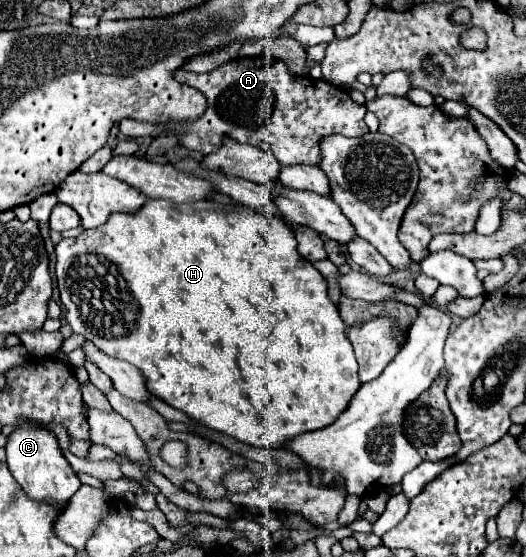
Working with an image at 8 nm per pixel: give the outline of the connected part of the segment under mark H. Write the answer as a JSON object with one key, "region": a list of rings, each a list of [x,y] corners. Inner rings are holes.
{"region":[[[162,198],[146,200],[144,206],[134,214],[116,212],[98,228],[84,230],[76,238],[62,238],[56,244],[56,280],[58,280],[60,300],[66,308],[66,320],[72,332],[82,334],[98,348],[104,348],[104,352],[108,352],[110,356],[116,356],[136,366],[144,376],[150,394],[186,412],[198,424],[224,432],[240,442],[252,446],[264,446],[264,448],[280,448],[292,436],[320,430],[336,420],[336,416],[348,406],[348,400],[360,386],[354,350],[346,336],[346,326],[338,314],[338,306],[328,298],[324,276],[298,254],[294,232],[284,220],[276,216],[264,216],[252,210],[250,206],[218,204],[214,200],[198,200],[186,206],[176,206]],[[94,256],[98,258],[102,272],[92,274],[94,278],[84,280],[82,274],[78,274],[78,262],[80,266],[86,266]]]}

